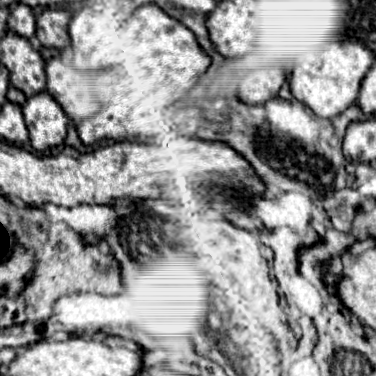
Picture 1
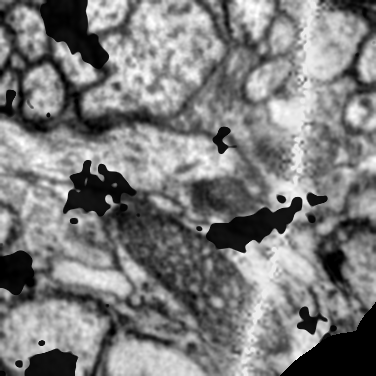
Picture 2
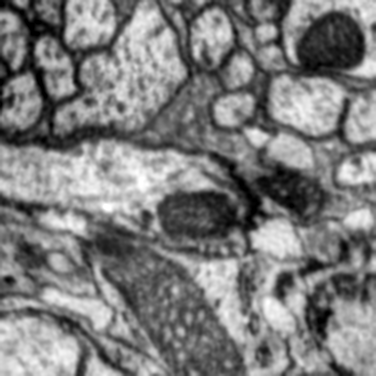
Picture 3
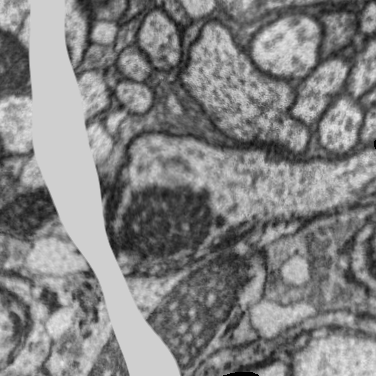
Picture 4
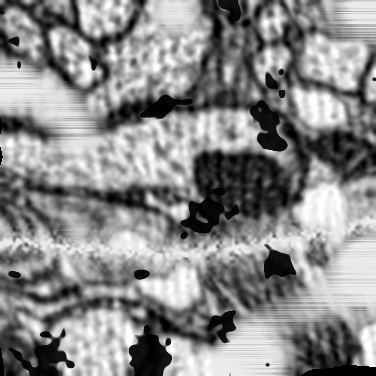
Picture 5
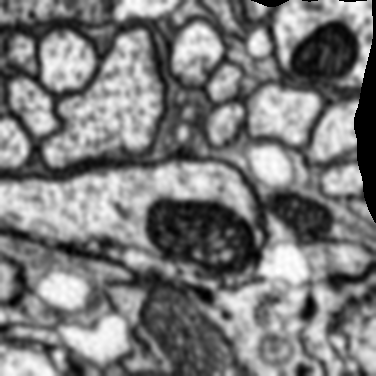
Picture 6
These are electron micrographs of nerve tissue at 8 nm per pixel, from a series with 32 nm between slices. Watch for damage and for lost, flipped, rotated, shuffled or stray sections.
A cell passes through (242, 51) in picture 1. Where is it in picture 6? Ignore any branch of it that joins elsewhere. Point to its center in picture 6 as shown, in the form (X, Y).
(196, 50)

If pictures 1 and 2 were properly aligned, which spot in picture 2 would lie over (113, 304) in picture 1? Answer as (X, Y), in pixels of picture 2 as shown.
(97, 271)

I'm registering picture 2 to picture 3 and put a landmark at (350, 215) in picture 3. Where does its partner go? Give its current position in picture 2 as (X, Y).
(366, 164)

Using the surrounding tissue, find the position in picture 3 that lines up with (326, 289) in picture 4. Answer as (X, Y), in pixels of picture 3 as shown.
(28, 278)

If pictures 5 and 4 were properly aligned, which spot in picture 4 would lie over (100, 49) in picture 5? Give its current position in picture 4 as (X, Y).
(294, 90)

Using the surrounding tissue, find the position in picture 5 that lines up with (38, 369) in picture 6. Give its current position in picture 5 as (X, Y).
(115, 330)

